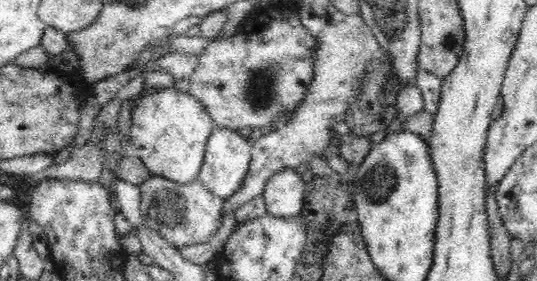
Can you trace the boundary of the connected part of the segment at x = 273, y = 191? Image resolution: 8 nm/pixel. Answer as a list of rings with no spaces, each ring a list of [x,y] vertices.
[[[299,171],[278,173],[265,187],[263,196],[267,205],[267,216],[276,218],[298,218],[305,204],[305,186]]]

